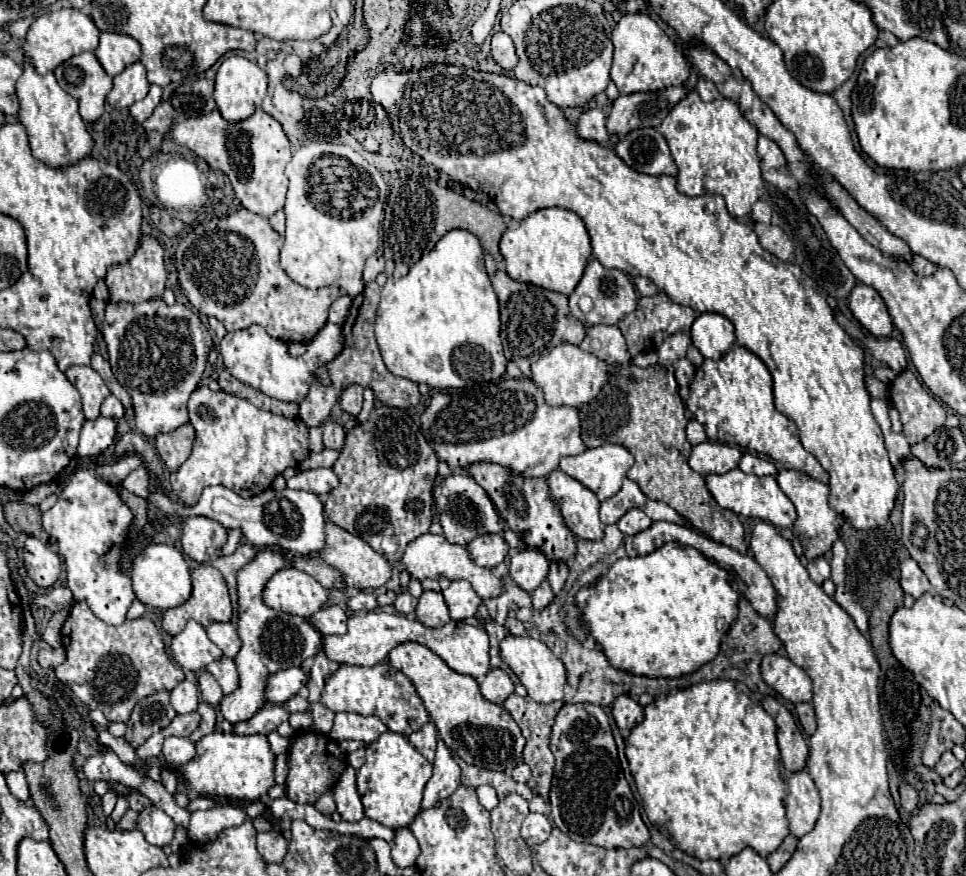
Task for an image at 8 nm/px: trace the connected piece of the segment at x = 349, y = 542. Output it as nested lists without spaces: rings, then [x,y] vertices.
[[[332,522],[326,524],[324,534],[326,534],[326,546],[320,550],[320,558],[342,574],[346,586],[354,586],[358,590],[372,590],[372,588],[384,586],[390,580],[392,566],[386,562],[386,558],[382,558],[378,552],[374,552],[362,538],[350,534],[348,530],[344,530]]]

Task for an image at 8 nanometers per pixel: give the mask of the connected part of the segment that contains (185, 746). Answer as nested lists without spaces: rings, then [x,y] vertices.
[[[168,736],[164,740],[162,756],[168,764],[172,766],[182,766],[194,758],[194,742],[190,738],[180,738],[180,736]]]

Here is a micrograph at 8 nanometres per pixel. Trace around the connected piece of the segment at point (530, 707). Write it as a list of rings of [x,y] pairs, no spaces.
[[[512,694],[504,704],[502,708],[514,718],[514,722],[520,726],[522,730],[522,736],[526,738],[526,746],[524,746],[524,762],[530,766],[532,770],[532,778],[530,782],[526,782],[530,786],[530,790],[534,794],[540,794],[544,798],[548,798],[548,792],[550,792],[550,782],[552,782],[552,770],[554,770],[554,756],[550,752],[550,732],[552,732],[552,724],[554,724],[554,718],[558,714],[558,710],[562,708],[562,702],[552,702],[552,704],[538,704],[534,702],[532,698],[520,698],[518,694]]]

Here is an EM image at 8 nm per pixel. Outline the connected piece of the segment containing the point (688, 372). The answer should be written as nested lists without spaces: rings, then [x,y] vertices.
[[[686,358],[678,360],[678,362],[676,362],[676,366],[674,366],[674,370],[676,382],[678,382],[680,387],[689,386],[690,380],[694,378],[694,372],[696,372],[696,368],[694,368]]]

